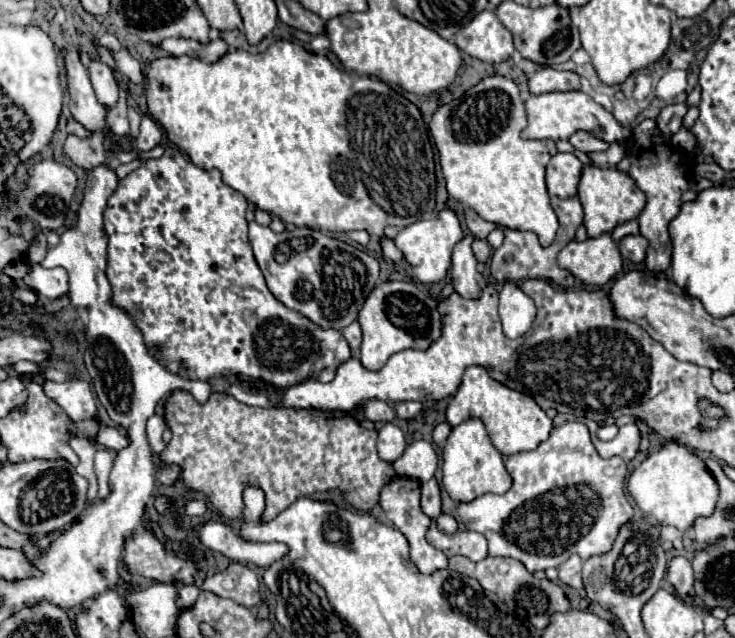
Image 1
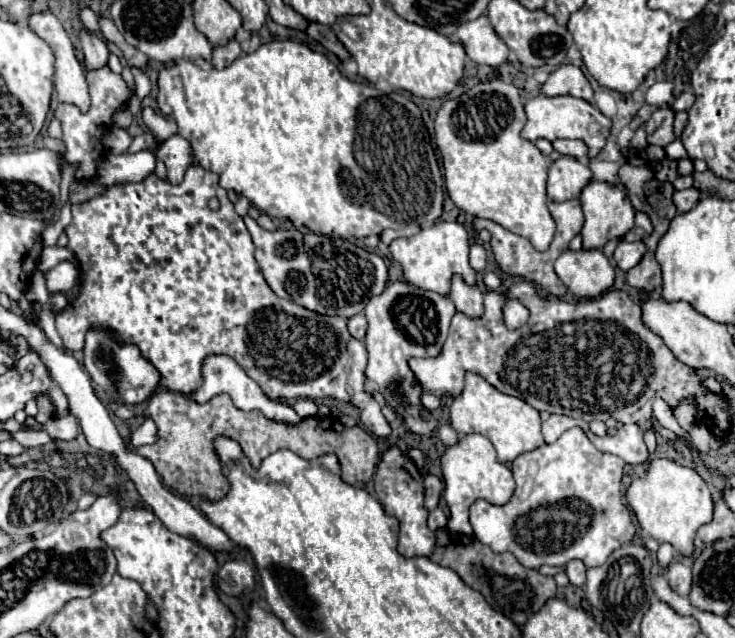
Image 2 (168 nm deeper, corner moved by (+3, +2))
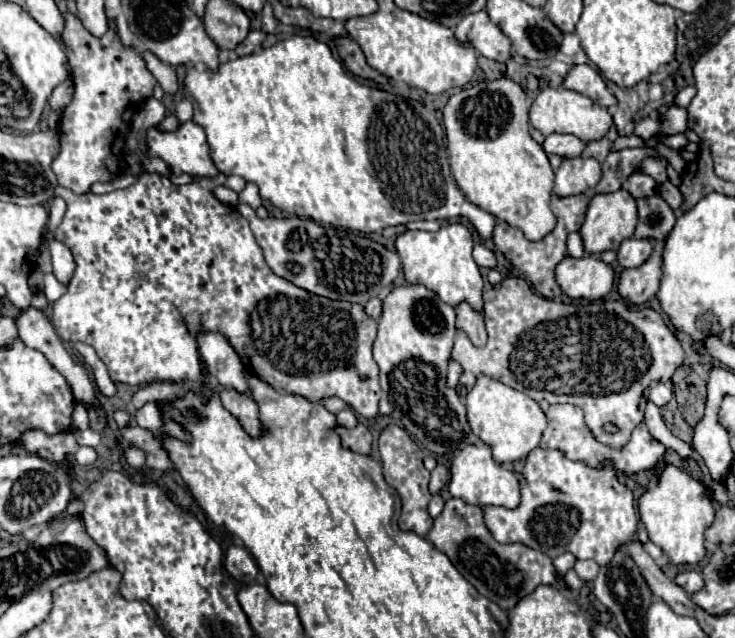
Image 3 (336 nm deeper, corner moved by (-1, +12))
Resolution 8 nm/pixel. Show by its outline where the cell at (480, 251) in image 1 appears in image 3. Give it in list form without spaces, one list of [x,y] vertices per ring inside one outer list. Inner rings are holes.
[[[476,244],[474,246],[474,260],[478,266],[484,266],[484,268],[494,268],[496,266],[496,256],[490,248],[486,248],[484,244]]]

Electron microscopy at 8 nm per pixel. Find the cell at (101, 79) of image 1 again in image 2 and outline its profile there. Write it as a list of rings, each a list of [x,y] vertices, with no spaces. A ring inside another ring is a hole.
[[[82,28],[80,30],[80,44],[82,44],[82,52],[84,52],[84,60],[86,60],[86,66],[90,70],[94,68],[100,68],[108,62],[108,46],[106,46],[106,40],[96,34],[96,32],[90,32],[88,28]]]

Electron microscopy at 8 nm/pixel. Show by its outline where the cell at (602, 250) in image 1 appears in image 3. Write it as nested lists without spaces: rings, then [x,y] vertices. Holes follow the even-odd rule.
[[[586,254],[582,258],[566,256],[556,266],[556,280],[570,298],[598,300],[604,298],[614,284],[614,270],[600,258]]]

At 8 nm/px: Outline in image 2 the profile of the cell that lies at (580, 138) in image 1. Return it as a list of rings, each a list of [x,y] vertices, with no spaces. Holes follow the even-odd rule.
[[[554,140],[552,142],[554,150],[560,152],[562,156],[572,156],[576,160],[584,160],[588,156],[588,148],[580,140]]]

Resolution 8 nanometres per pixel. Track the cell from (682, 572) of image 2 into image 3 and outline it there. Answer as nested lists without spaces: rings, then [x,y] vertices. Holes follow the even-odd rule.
[[[684,570],[684,572],[676,574],[674,582],[676,582],[678,586],[682,586],[688,594],[694,594],[694,592],[698,592],[698,590],[704,586],[702,574],[700,574],[698,570]]]

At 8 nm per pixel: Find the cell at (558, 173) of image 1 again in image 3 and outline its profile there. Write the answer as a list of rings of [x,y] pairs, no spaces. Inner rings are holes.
[[[564,158],[560,168],[556,170],[554,194],[558,196],[574,196],[584,194],[600,182],[600,164],[594,158]]]

